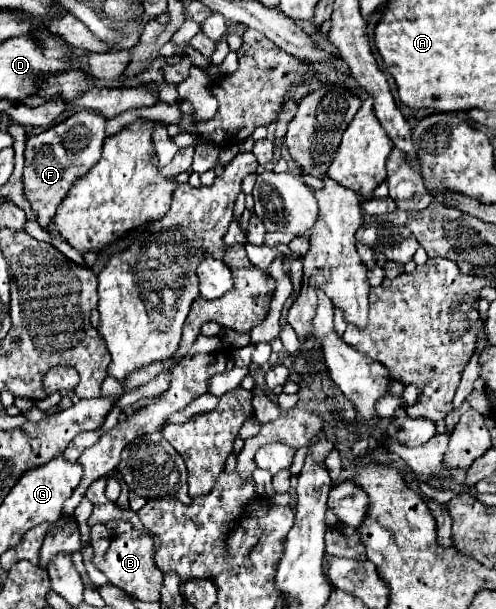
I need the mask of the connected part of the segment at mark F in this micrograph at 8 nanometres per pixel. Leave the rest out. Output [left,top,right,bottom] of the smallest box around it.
[23,111,105,229]

